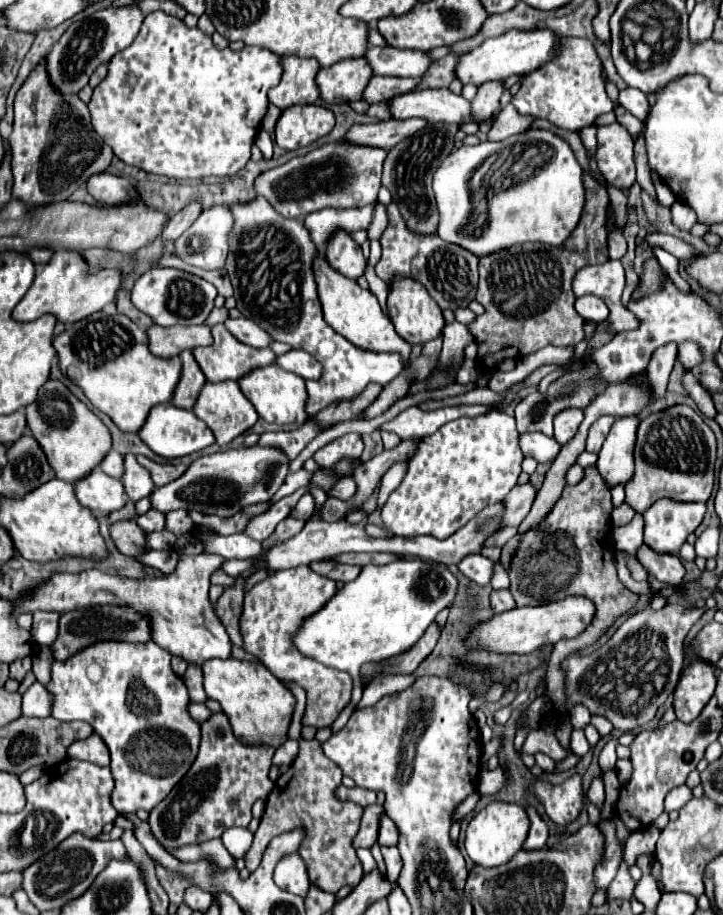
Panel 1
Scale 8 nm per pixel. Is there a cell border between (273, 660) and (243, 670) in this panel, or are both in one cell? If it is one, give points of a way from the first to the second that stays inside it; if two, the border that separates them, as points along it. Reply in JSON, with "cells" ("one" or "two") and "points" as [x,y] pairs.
{"cells":"two","points":[[261,662],[286,688],[289,688]]}

